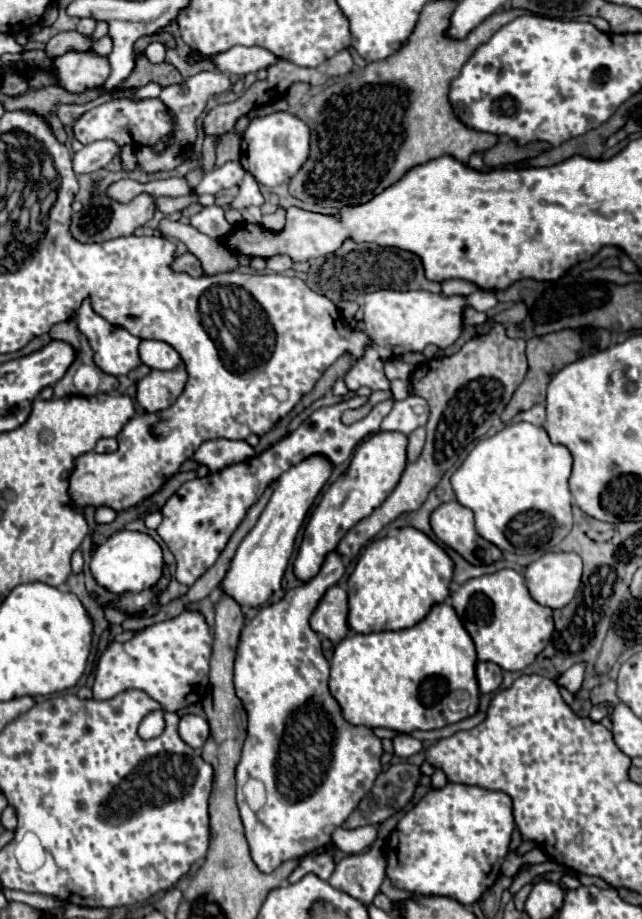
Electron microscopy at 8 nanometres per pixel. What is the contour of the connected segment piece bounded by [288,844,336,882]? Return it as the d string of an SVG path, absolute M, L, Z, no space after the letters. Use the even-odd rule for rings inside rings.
M328 844L322 854L306 854L300 860L298 868L290 874L288 882L298 882L304 874L310 874L310 872L322 880L328 880L330 874L334 872L334 852L336 852L336 848L332 844Z

